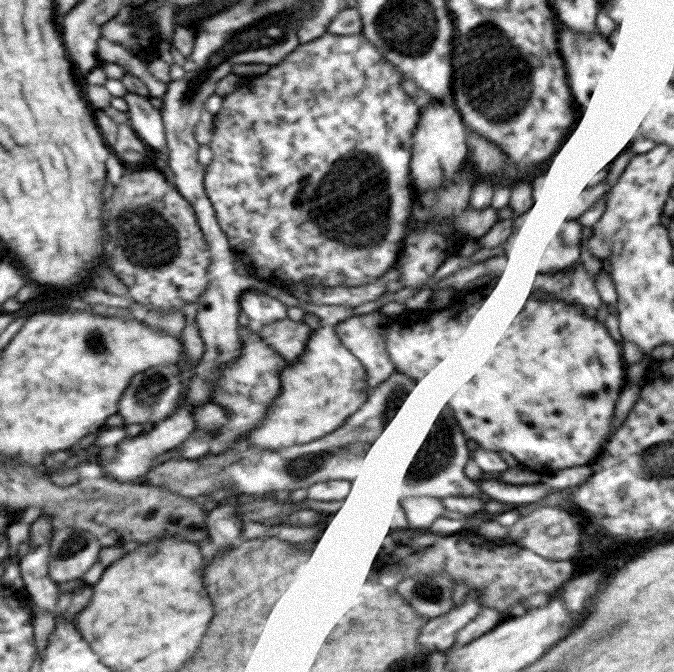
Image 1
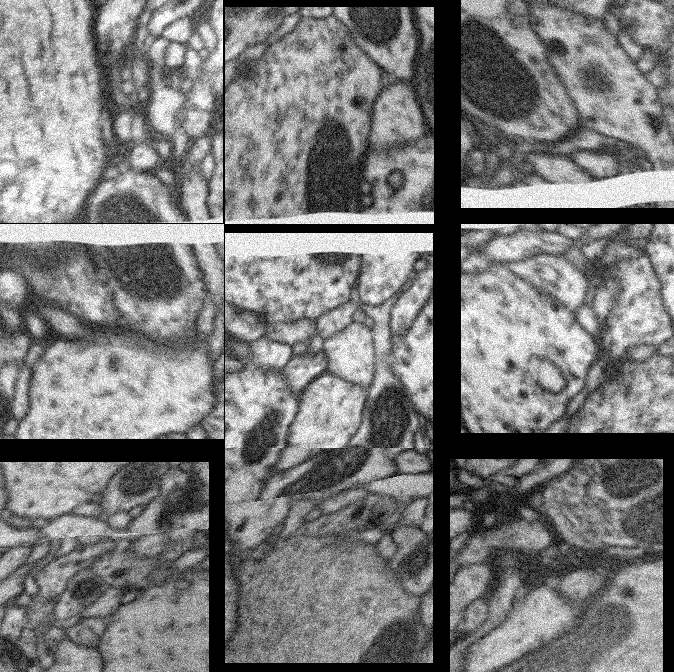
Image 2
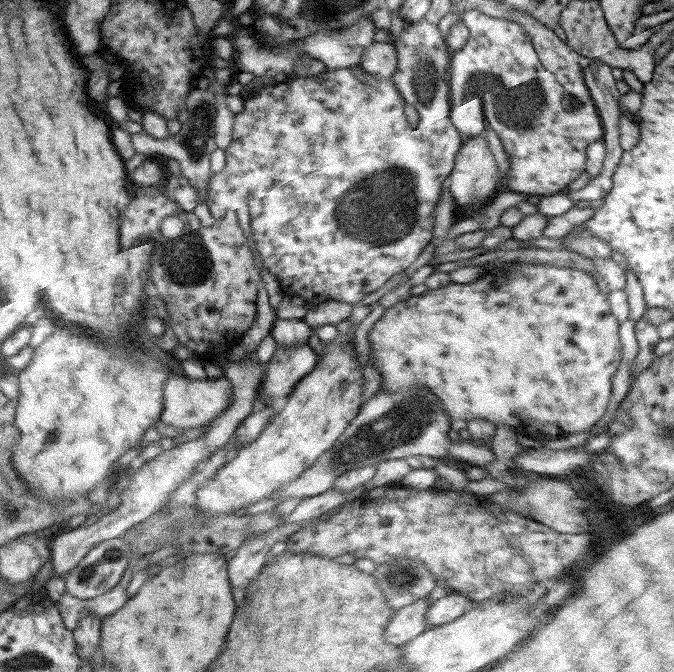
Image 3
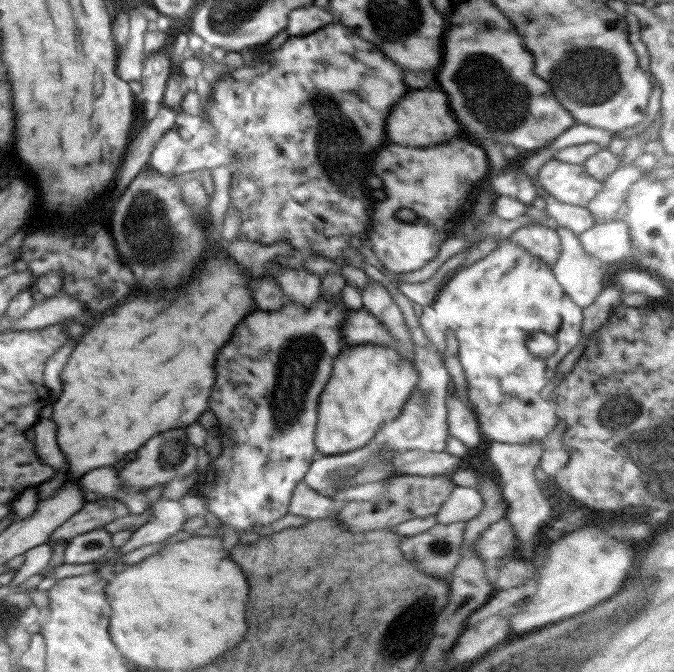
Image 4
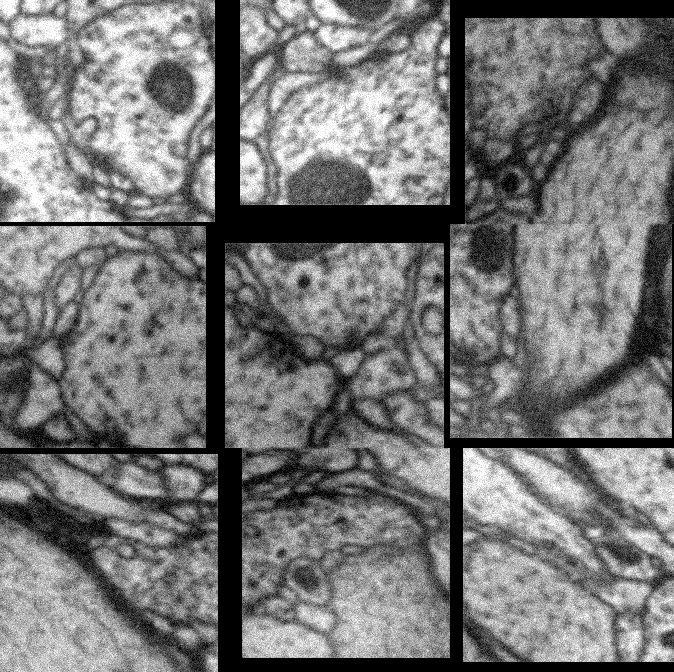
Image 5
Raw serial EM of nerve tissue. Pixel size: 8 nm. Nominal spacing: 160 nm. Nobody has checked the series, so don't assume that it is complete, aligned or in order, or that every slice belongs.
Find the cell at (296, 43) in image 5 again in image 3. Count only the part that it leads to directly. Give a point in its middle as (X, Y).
(382, 59)

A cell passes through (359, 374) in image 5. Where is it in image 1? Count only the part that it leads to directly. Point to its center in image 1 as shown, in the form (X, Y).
(262, 309)

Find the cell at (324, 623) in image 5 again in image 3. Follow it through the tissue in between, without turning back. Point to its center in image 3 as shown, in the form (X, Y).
(409, 623)

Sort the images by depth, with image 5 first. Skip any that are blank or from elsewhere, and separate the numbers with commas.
5, 3, 1, 2, 4

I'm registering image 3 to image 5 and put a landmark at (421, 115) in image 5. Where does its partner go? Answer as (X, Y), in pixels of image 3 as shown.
(253, 148)

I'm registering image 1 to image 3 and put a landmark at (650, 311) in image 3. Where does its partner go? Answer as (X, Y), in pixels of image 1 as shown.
(632, 338)

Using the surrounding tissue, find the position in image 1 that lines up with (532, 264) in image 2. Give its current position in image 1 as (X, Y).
(551, 269)

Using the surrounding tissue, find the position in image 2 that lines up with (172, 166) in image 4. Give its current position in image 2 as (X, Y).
(148, 165)

